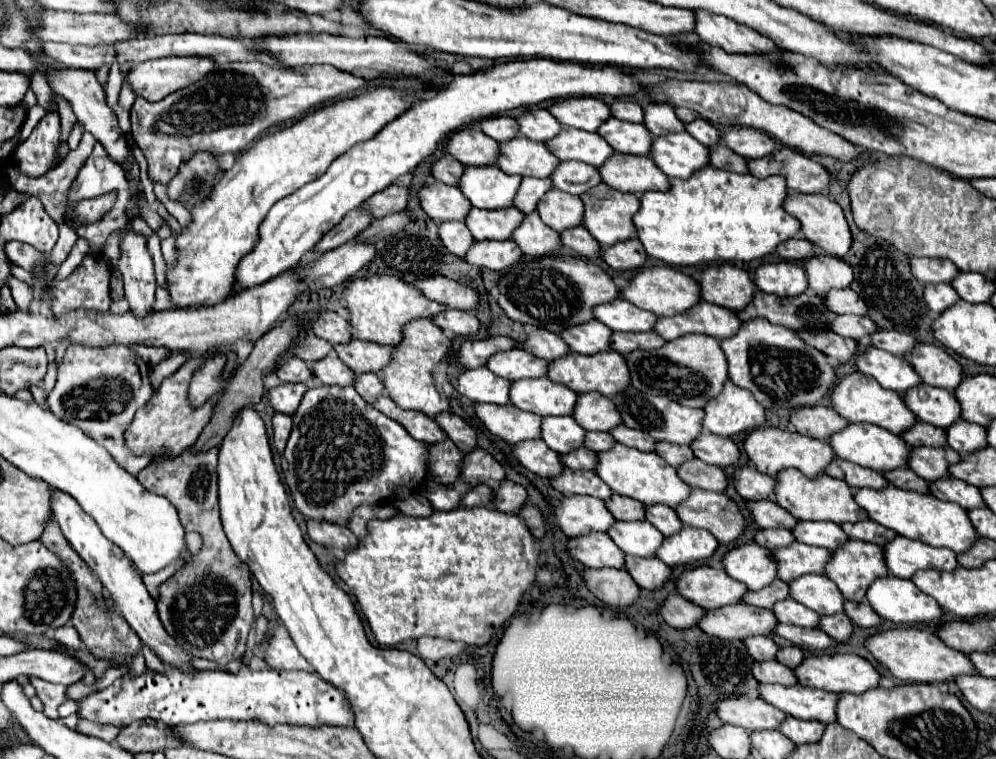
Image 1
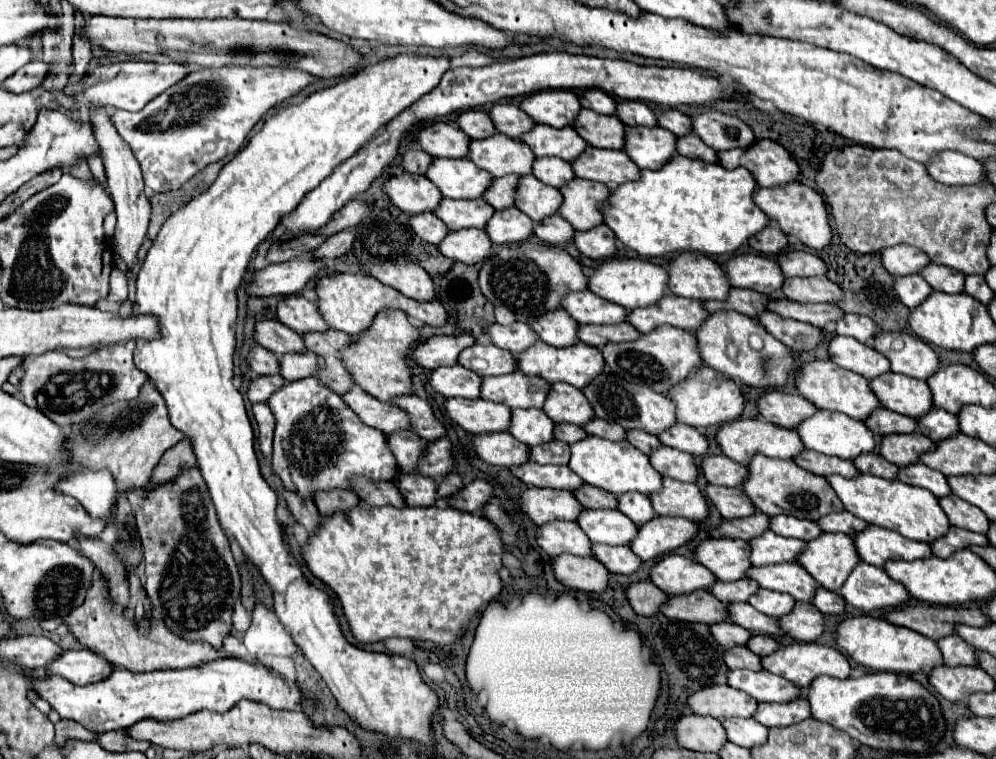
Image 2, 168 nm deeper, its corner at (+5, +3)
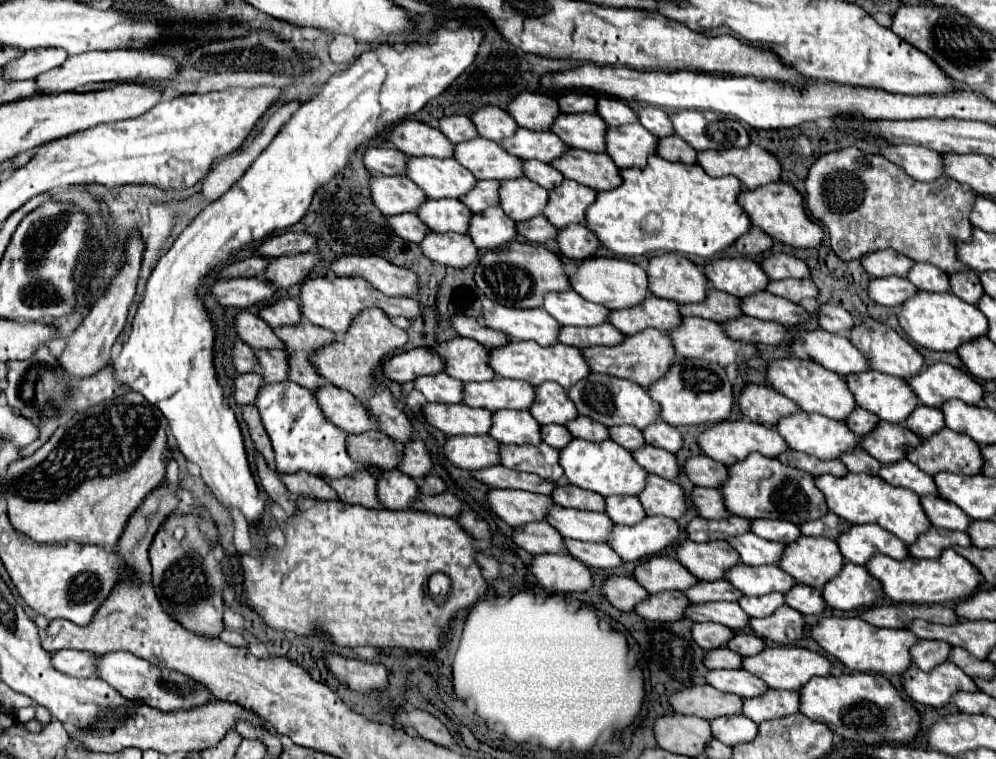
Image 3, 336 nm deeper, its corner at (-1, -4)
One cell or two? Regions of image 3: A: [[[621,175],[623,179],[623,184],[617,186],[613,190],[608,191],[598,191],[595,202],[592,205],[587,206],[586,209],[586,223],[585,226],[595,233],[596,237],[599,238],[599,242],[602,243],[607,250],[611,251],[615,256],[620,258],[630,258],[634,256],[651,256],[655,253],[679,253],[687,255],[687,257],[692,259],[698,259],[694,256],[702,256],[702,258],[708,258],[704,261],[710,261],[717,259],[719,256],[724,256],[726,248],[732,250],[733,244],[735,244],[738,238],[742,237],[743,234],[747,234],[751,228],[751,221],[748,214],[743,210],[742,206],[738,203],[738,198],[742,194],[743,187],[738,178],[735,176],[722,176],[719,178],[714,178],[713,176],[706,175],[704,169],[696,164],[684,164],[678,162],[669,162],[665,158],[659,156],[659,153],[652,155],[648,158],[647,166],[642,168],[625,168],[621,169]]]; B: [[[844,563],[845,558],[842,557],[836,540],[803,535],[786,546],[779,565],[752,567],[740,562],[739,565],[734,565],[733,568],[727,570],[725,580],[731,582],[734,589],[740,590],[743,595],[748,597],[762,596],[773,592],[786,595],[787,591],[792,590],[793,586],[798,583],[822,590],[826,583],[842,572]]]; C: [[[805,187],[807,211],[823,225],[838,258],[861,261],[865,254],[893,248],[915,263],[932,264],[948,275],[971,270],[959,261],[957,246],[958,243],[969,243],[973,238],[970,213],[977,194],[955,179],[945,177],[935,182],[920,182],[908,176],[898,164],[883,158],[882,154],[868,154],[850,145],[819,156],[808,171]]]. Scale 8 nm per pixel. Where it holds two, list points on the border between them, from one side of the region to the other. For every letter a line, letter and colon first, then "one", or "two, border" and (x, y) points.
A: one
B: two, border (778, 565), (789, 574), (799, 582)
C: one

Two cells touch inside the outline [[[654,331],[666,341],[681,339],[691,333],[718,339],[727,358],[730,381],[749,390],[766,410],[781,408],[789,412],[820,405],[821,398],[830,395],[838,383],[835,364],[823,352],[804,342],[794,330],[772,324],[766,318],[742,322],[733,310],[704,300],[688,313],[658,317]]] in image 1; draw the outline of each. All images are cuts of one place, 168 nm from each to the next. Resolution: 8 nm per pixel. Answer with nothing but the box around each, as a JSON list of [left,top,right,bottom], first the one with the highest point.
[[654,300,743,341],[720,318,838,412]]

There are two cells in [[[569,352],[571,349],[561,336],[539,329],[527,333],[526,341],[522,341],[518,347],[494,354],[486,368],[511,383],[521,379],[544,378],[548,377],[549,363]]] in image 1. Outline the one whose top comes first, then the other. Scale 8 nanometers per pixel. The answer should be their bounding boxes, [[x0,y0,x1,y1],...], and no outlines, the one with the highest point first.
[[519,329,571,363],[486,346,549,383]]

